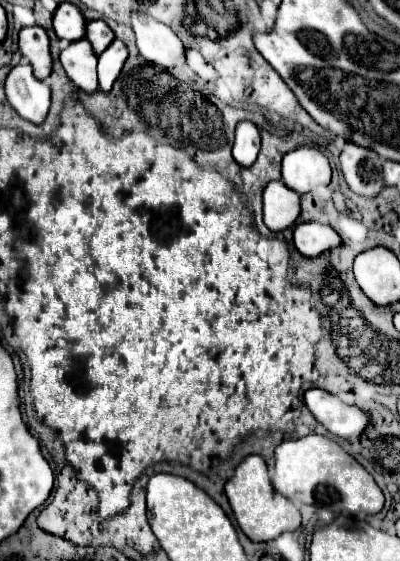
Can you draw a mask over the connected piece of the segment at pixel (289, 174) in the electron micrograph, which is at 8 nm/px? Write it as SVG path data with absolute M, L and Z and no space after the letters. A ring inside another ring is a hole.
M300 146L282 160L282 182L298 194L312 192L316 186L330 182L332 168L328 158L312 146Z

